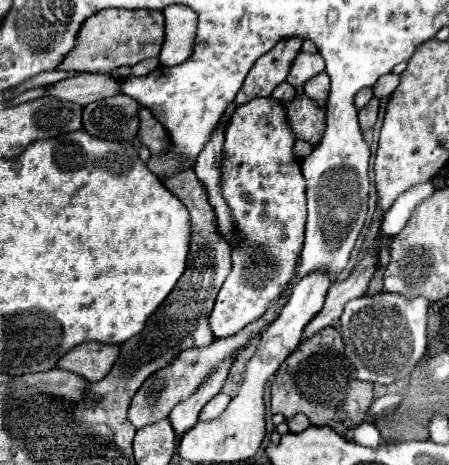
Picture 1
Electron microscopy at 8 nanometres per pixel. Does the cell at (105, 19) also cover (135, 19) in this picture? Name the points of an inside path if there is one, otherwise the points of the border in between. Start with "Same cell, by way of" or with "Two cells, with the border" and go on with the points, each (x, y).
Same cell, by way of (106, 20)

